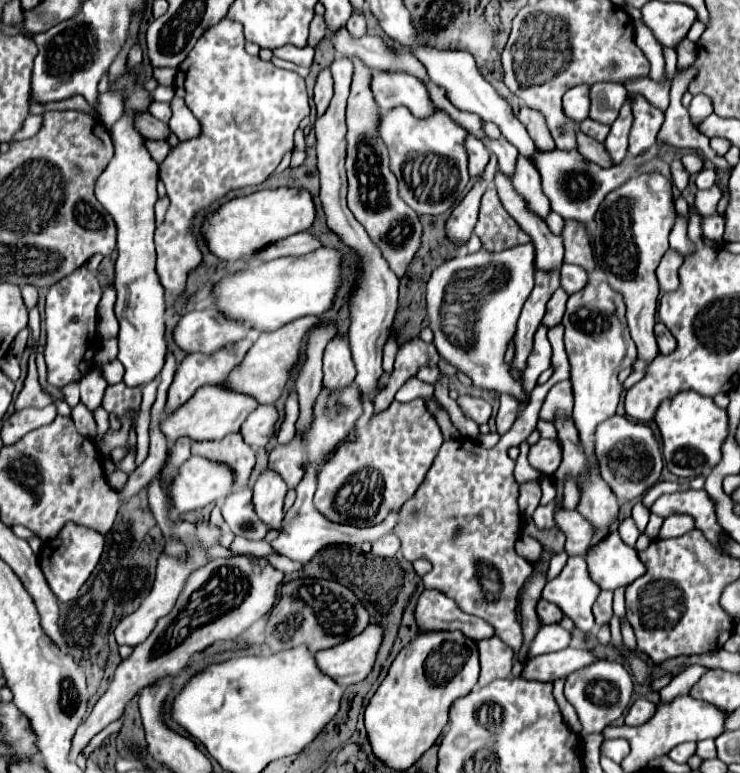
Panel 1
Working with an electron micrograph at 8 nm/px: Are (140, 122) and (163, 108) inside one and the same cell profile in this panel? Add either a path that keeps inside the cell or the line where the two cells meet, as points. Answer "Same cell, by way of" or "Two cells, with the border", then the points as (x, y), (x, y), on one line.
Two cells, with the border (149, 113), (153, 115), (153, 117), (159, 119), (159, 121), (168, 123)

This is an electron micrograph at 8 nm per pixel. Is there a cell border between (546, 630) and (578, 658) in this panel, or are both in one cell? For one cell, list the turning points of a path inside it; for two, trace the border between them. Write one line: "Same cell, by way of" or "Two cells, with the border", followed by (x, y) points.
Two cells, with the border (530, 658), (538, 657), (539, 655), (544, 655), (547, 653), (556, 653), (574, 644)

